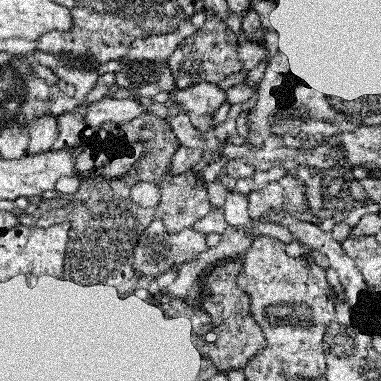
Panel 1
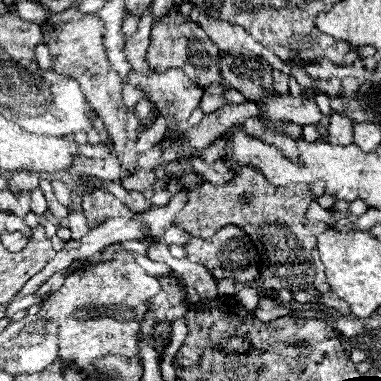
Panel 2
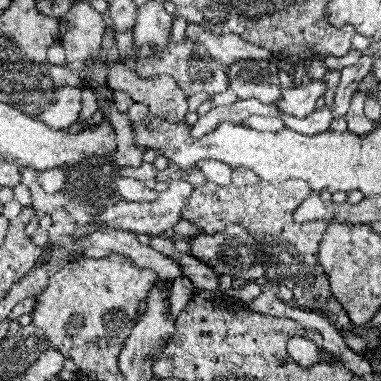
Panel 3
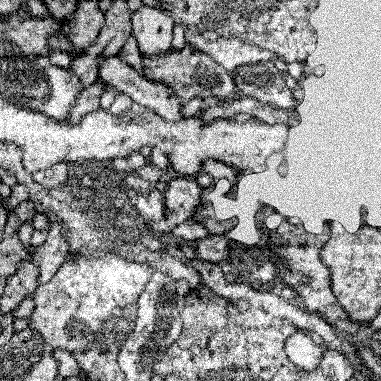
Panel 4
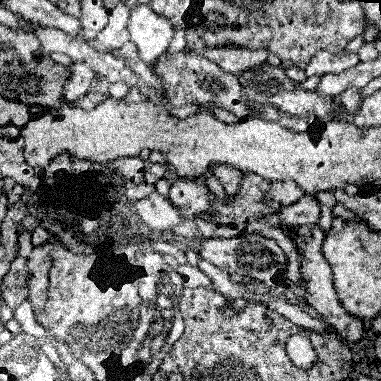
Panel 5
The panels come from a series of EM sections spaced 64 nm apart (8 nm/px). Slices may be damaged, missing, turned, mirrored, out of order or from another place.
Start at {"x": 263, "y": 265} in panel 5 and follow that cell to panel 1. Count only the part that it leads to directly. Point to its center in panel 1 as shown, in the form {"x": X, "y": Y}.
{"x": 156, "y": 252}

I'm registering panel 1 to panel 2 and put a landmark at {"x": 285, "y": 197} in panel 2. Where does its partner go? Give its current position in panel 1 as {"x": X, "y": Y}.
{"x": 104, "y": 193}

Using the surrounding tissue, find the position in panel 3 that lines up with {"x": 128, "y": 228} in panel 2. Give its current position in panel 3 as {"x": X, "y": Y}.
{"x": 128, "y": 215}

